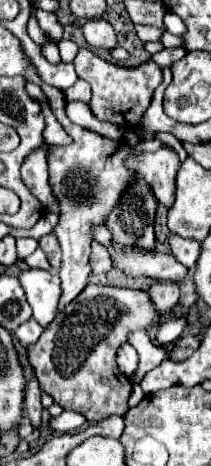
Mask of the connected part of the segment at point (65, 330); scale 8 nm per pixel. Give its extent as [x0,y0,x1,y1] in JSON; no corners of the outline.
[29,285,159,423]

